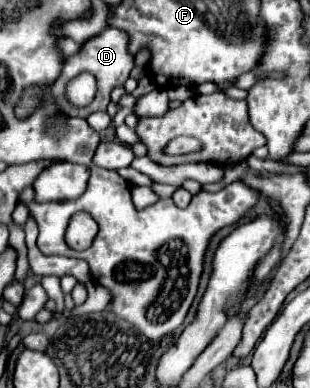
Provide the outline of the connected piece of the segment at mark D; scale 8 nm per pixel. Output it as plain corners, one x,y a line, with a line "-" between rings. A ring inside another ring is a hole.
107,28
107,30
101,32
99,36
91,38
89,42
85,42
79,54
67,58
65,68
63,68
59,80
57,80
57,82
51,86
51,90
49,90
49,92
57,98
57,104
61,106
61,110
63,110
67,116
87,118
89,114
107,108
107,104
109,104
109,100
111,100
111,98
109,98
111,90
113,90
115,86
119,86
119,84
125,84
125,80
129,78
129,72
131,72
133,66
135,66
135,56
127,50
127,46
129,46
129,34
127,34
127,32
117,30
117,28
-
81,72
89,72
89,74
93,74
95,80
97,80
97,94
95,94
91,106
87,106
87,108
75,108
75,106
71,106
71,102
67,102
67,98
65,98
65,86
67,86
67,82
73,80
73,78
75,78
77,74
81,74

